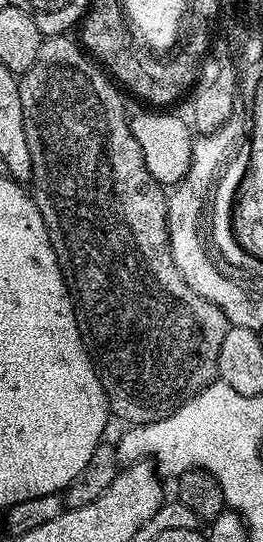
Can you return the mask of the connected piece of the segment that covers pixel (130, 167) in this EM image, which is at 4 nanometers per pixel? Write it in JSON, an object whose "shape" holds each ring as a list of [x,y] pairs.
{"shape":[[[51,35],[44,40],[41,51],[37,51],[37,59],[29,71],[18,78],[21,95],[21,111],[25,127],[25,143],[29,143],[29,159],[33,159],[33,171],[29,182],[29,192],[35,198],[35,206],[41,211],[41,219],[45,219],[45,227],[49,231],[49,239],[53,251],[59,260],[63,277],[67,280],[67,289],[75,302],[75,316],[79,319],[79,329],[83,332],[83,340],[91,354],[95,368],[99,370],[99,378],[107,396],[107,407],[128,426],[148,425],[168,417],[175,409],[180,409],[191,397],[198,397],[203,389],[219,375],[219,356],[221,342],[229,328],[223,305],[209,303],[189,283],[185,283],[183,273],[177,271],[171,254],[171,244],[167,234],[167,193],[164,186],[149,175],[149,167],[145,167],[145,159],[141,155],[141,147],[131,130],[129,112],[119,98],[120,90],[113,84],[112,78],[78,44],[70,41],[67,35]]]}

